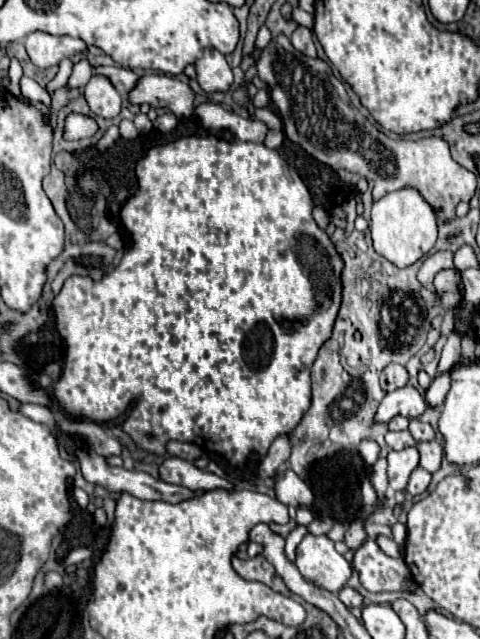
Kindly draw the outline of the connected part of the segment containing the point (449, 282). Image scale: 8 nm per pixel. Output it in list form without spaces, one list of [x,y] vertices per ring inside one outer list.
[[[442,270],[442,272],[434,278],[434,286],[436,286],[440,292],[442,292],[442,290],[452,290],[458,280],[460,280],[460,272]]]

